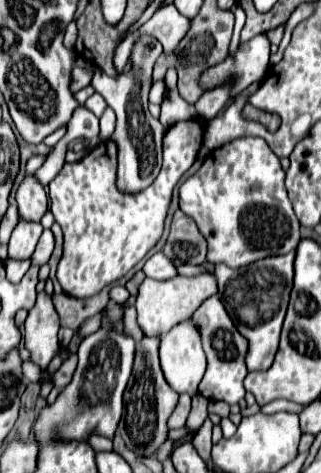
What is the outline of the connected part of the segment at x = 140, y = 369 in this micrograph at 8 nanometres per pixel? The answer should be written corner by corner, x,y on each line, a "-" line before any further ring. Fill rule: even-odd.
143,335
137,351
135,363
131,371
131,381
123,393
123,417
119,421
119,435
125,445
137,455
153,457
155,449
167,439
167,419
177,405
179,395
167,385
163,371
159,367
159,337

